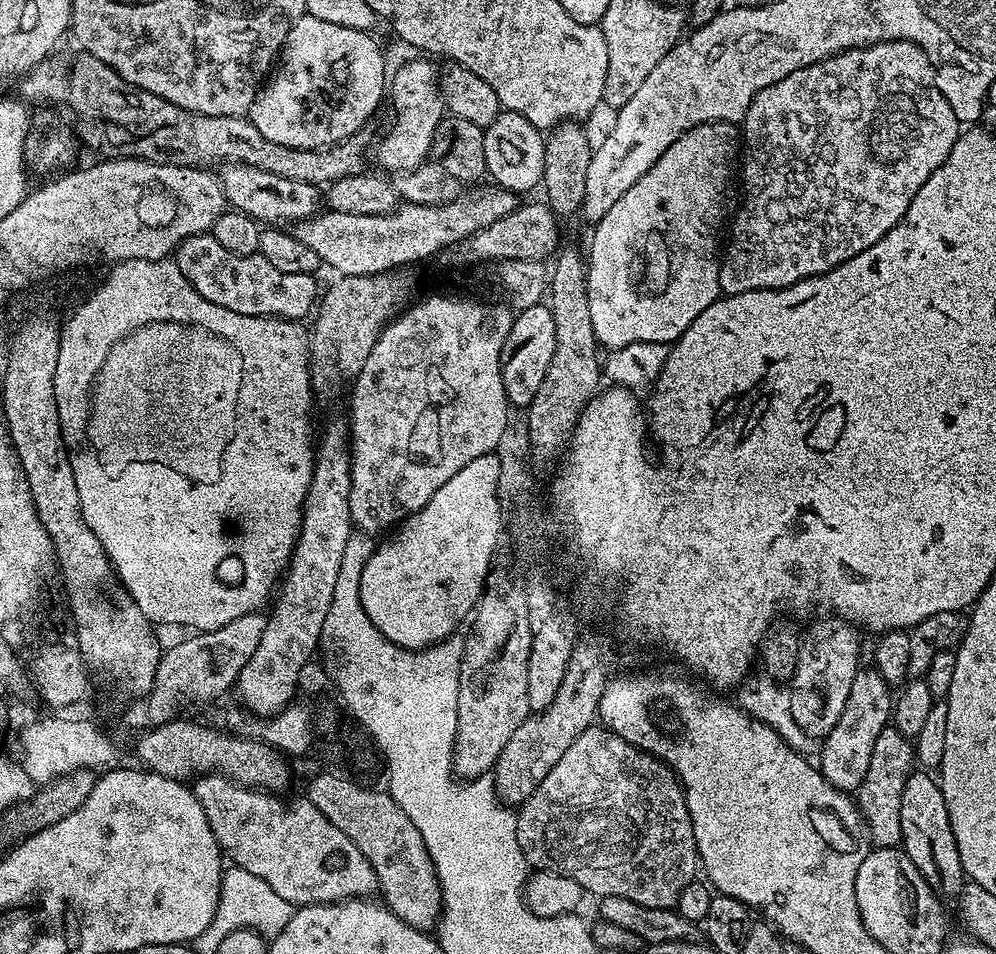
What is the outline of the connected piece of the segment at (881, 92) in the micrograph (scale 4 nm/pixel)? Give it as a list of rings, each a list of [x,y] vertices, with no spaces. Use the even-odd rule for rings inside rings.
[[[881,40],[878,44],[869,44],[863,48],[852,48],[848,52],[840,52],[836,56],[829,56],[826,60],[819,60],[816,64],[806,66],[802,70],[794,70],[794,74],[790,74],[786,78],[782,78],[782,82],[774,82],[774,86],[770,86],[766,90],[762,90],[754,97],[748,107],[748,113],[744,115],[742,121],[742,164],[744,160],[744,201],[740,204],[740,213],[736,216],[736,221],[732,224],[732,237],[728,240],[728,249],[725,247],[722,252],[720,261],[720,290],[723,295],[733,296],[734,294],[742,294],[750,290],[758,290],[759,288],[788,288],[791,284],[797,284],[800,280],[805,280],[811,276],[820,276],[824,272],[830,271],[832,268],[838,267],[842,262],[846,262],[850,258],[854,258],[858,254],[862,254],[862,250],[866,250],[870,246],[874,246],[874,242],[878,242],[878,238],[885,236],[899,220],[904,217],[906,210],[912,207],[914,202],[914,194],[918,194],[918,190],[922,190],[922,186],[928,183],[930,174],[934,174],[934,170],[938,170],[938,166],[942,166],[942,162],[946,162],[946,158],[950,154],[950,150],[954,150],[954,142],[959,138],[962,131],[962,125],[959,120],[954,118],[954,112],[950,110],[950,106],[946,102],[946,98],[941,94],[936,86],[936,73],[934,65],[928,59],[928,53],[920,47],[919,44],[911,44],[908,40]]]

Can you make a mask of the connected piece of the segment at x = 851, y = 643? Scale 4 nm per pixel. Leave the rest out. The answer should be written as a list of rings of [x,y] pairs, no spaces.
[[[843,618],[831,619],[816,620],[809,626],[808,633],[803,633],[798,650],[798,666],[794,670],[790,687],[787,689],[790,698],[790,714],[794,714],[794,722],[798,722],[798,726],[802,726],[804,735],[813,738],[823,738],[830,730],[834,730],[834,722],[838,722],[838,718],[842,714],[842,706],[846,706],[846,698],[850,694],[852,680],[861,667],[859,636],[861,633]]]

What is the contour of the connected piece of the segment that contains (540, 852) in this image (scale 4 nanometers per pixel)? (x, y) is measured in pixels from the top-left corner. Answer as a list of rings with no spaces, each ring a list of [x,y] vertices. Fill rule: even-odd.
[[[603,726],[588,728],[574,742],[570,742],[570,750],[558,758],[558,763],[546,778],[530,794],[525,804],[519,805],[516,818],[516,833],[518,834],[518,846],[522,846],[522,854],[528,859],[533,869],[541,872],[557,872],[566,878],[574,878],[578,886],[582,886],[585,893],[596,895],[596,898],[617,896],[618,898],[630,898],[630,902],[638,902],[642,906],[658,906],[659,908],[671,908],[677,903],[683,888],[698,876],[698,857],[696,855],[696,843],[694,842],[694,826],[690,822],[690,810],[686,806],[684,787],[680,780],[672,772],[668,765],[661,762],[657,756],[651,756],[649,752],[643,752],[641,748],[635,748],[626,738],[614,734]]]

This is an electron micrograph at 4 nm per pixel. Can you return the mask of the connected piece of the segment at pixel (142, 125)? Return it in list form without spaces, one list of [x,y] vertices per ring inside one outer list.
[[[87,54],[79,55],[69,64],[49,58],[43,64],[36,65],[20,77],[18,96],[29,105],[40,104],[43,100],[65,104],[76,119],[75,135],[77,132],[86,147],[105,159],[139,159],[189,166],[210,166],[212,162],[244,164],[281,175],[282,178],[321,187],[365,171],[365,154],[371,151],[376,140],[372,127],[366,126],[327,148],[279,145],[263,137],[249,117],[198,115],[183,110],[156,94],[126,83],[101,59]]]

